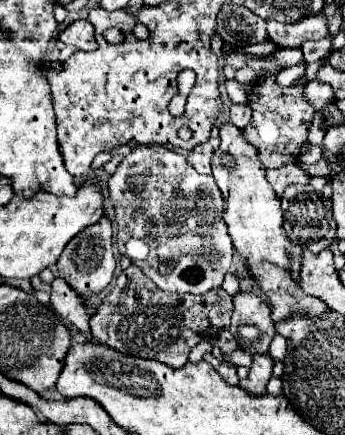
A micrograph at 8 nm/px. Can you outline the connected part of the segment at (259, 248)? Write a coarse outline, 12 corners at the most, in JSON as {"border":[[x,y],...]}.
{"border":[[221,125],[213,177],[247,273],[289,269],[281,199],[241,131]]}

